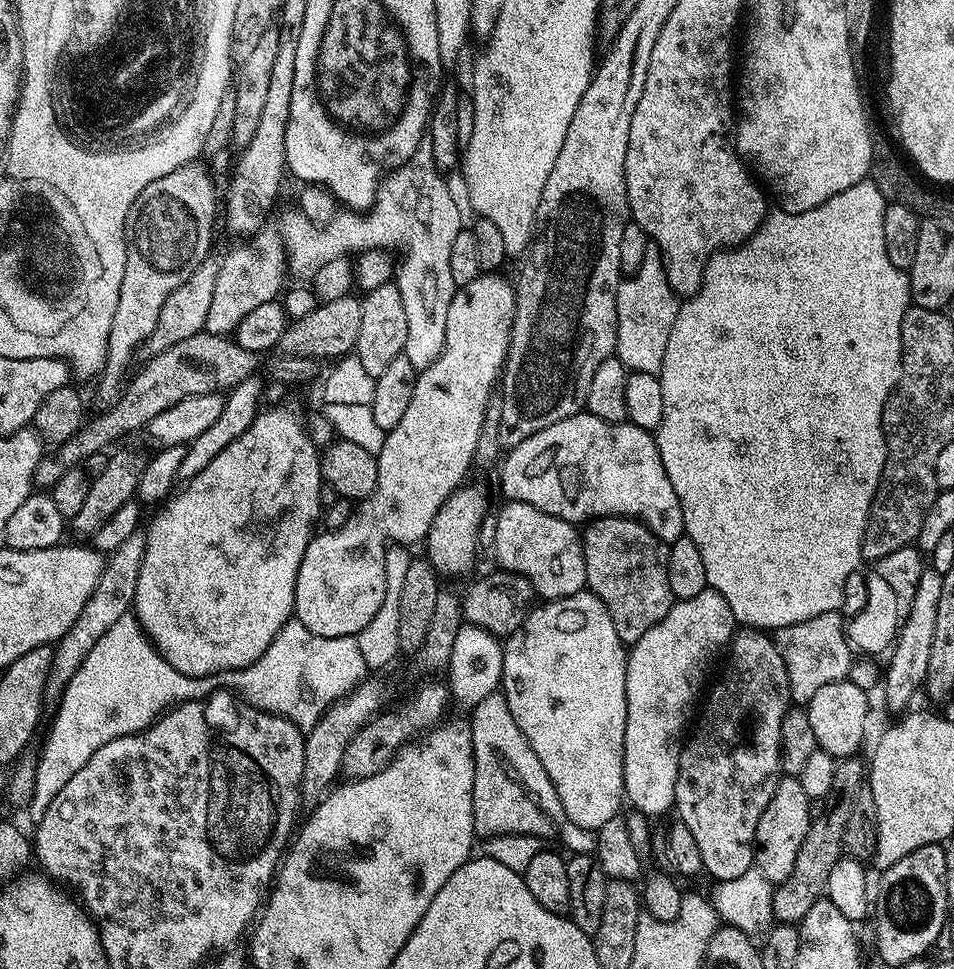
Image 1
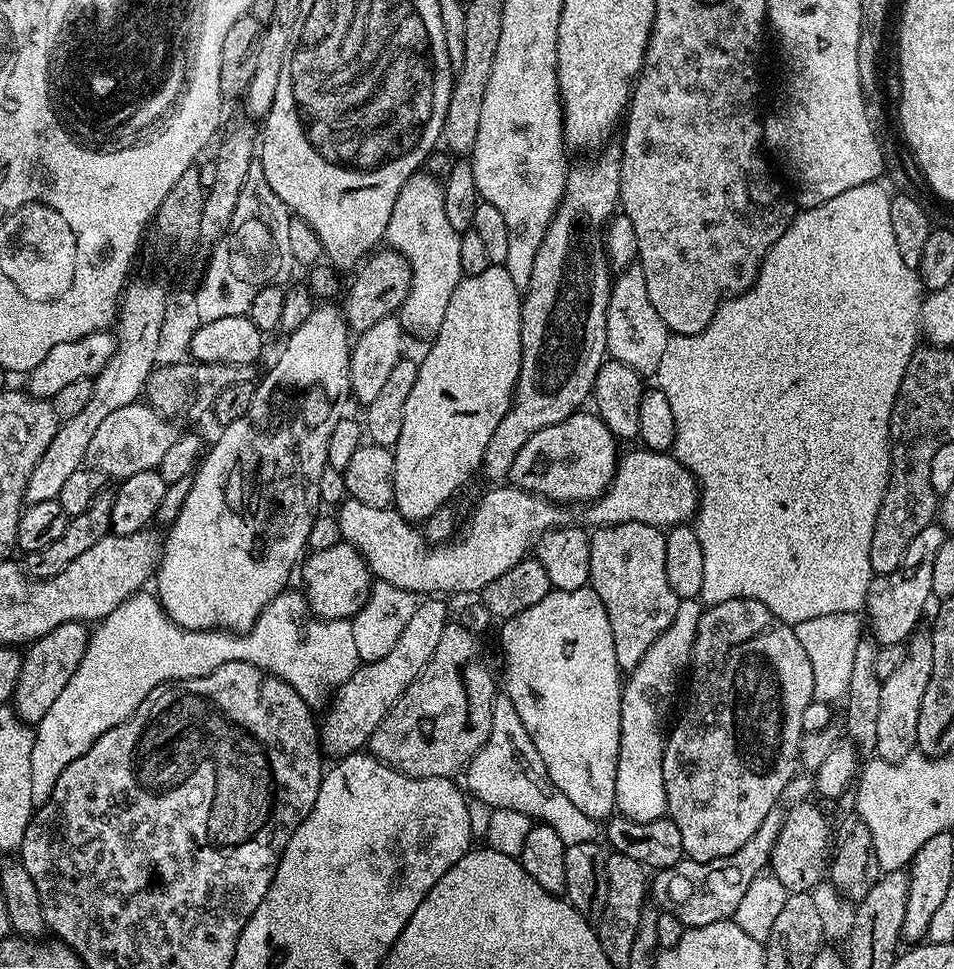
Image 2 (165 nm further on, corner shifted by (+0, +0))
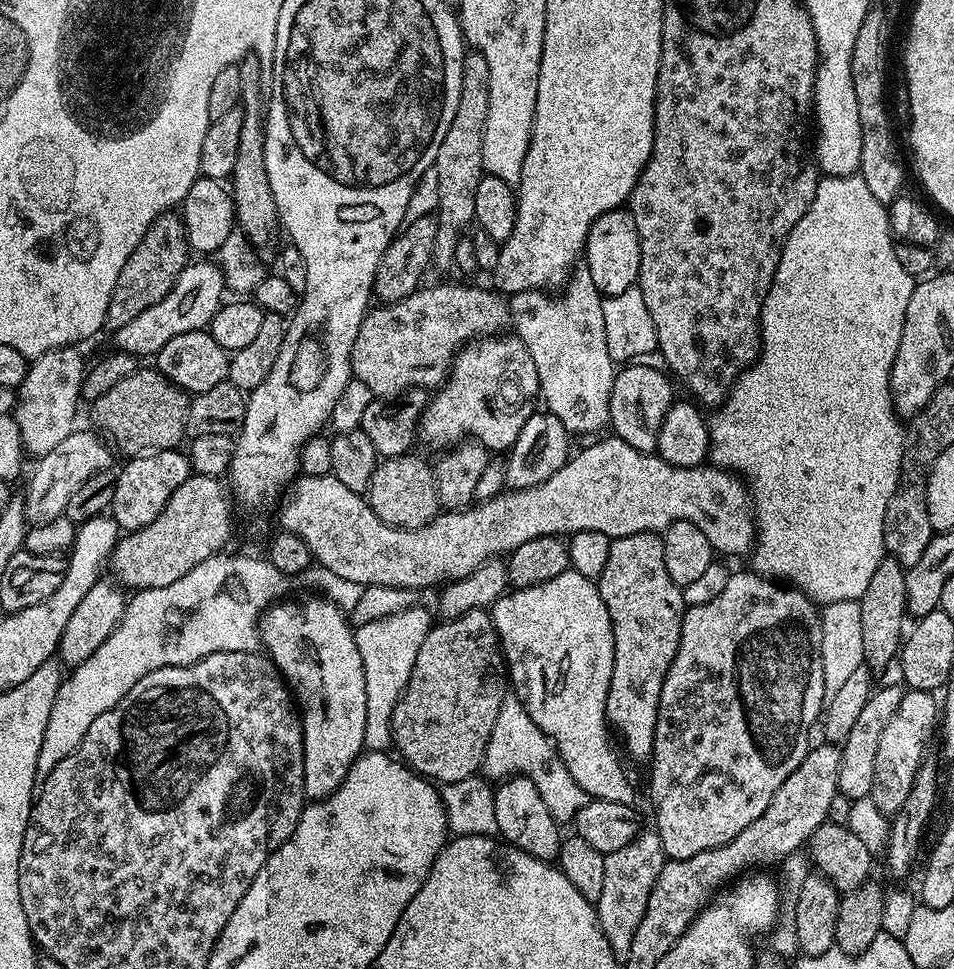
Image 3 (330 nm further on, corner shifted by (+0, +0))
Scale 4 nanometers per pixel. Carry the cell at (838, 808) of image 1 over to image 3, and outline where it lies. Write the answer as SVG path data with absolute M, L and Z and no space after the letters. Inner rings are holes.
M885 558L874 570L870 583L866 586L866 594L862 594L858 601L862 610L862 650L864 663L873 670L884 668L888 663L897 659L906 632L904 620L908 610L906 598L906 569L897 560Z

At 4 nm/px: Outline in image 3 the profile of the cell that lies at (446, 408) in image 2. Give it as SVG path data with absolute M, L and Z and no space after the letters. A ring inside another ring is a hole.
M514 334L481 336L465 344L456 353L448 379L429 399L428 408L420 419L419 439L425 440L432 448L447 450L461 443L465 438L471 438L479 440L485 448L493 453L500 454L500 451L503 453L505 450L511 449L522 426L526 426L526 422L531 418L533 412L537 411L539 396L538 370L534 366L534 358L530 358L530 350L526 350L524 343Z

